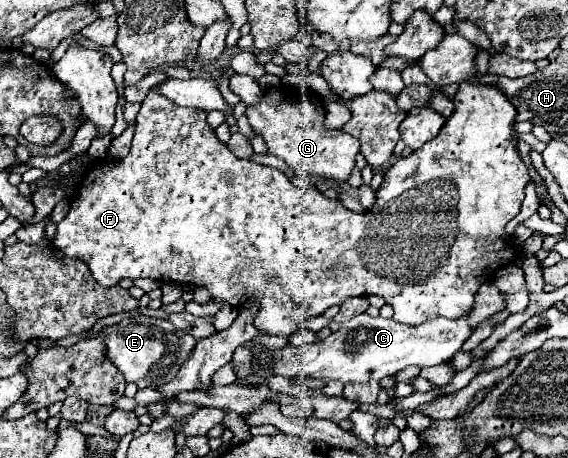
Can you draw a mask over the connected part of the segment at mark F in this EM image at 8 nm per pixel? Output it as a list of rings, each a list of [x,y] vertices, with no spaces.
[[[463,82],[453,96],[455,110],[441,132],[411,156],[397,160],[385,172],[387,178],[375,194],[375,206],[385,212],[389,200],[401,200],[405,192],[425,188],[425,184],[433,184],[433,180],[449,180],[453,188],[457,188],[457,204],[453,204],[457,236],[453,236],[453,244],[441,252],[441,260],[429,264],[429,272],[425,272],[421,280],[381,276],[377,268],[369,268],[369,262],[361,256],[361,240],[369,236],[369,224],[373,224],[375,216],[373,210],[355,214],[345,208],[341,200],[329,200],[315,188],[295,188],[277,168],[237,158],[227,144],[215,136],[205,110],[177,106],[159,94],[159,86],[161,84],[155,84],[141,104],[127,158],[117,158],[115,164],[91,166],[77,184],[67,216],[57,224],[53,246],[71,258],[87,262],[93,278],[101,286],[117,286],[123,278],[151,278],[157,282],[205,286],[213,298],[225,300],[231,306],[241,306],[249,298],[255,298],[261,302],[255,328],[267,334],[289,336],[297,332],[307,318],[319,316],[329,306],[343,304],[351,296],[365,294],[383,296],[385,302],[393,306],[395,320],[403,324],[419,324],[433,316],[463,316],[473,306],[473,296],[487,276],[492,280],[497,268],[513,262],[519,254],[514,244],[503,238],[503,230],[505,224],[519,214],[525,186],[531,178],[517,150],[517,132],[513,130],[517,110],[493,84]]]

